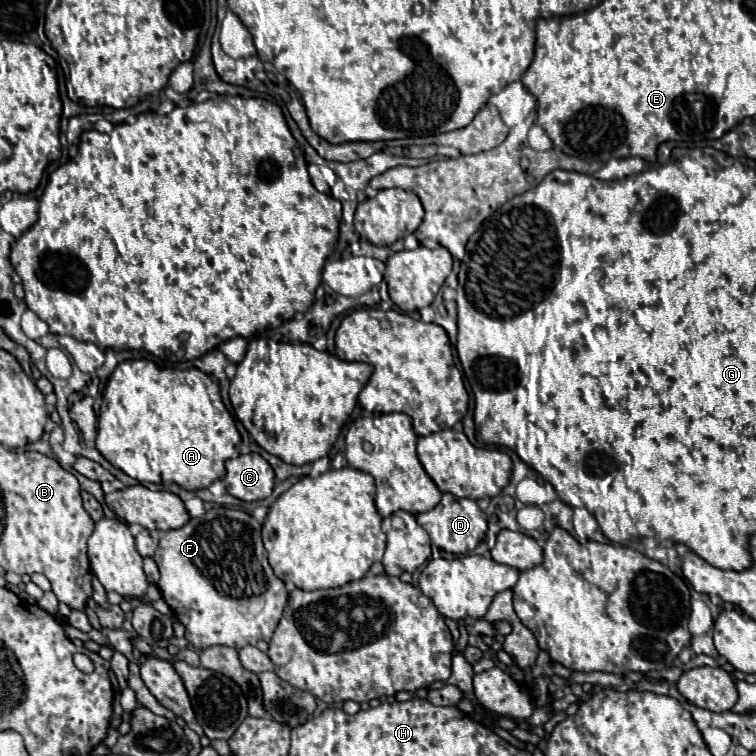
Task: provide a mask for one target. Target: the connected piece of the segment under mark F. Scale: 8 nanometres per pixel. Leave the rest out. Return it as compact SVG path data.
M221 506L205 512L203 518L191 518L183 528L169 530L161 536L155 562L161 572L159 590L179 622L187 626L187 640L195 648L203 650L223 644L241 650L247 644L255 646L259 640L271 640L287 604L287 588L267 562L267 552L261 542L261 524L251 514Z

